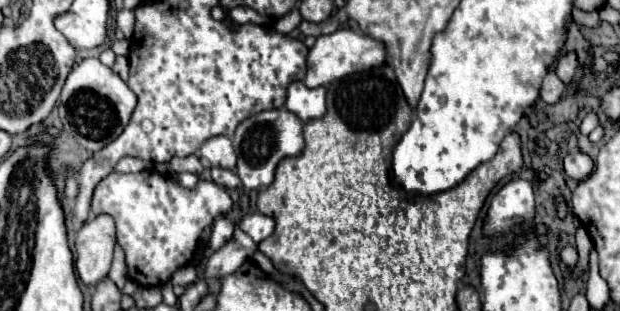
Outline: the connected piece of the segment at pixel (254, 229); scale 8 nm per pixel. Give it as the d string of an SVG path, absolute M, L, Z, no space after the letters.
M253 212L253 214L243 216L241 228L259 244L261 240L265 240L267 236L273 234L273 230L275 230L275 220L273 220L271 216L261 214L261 212Z

